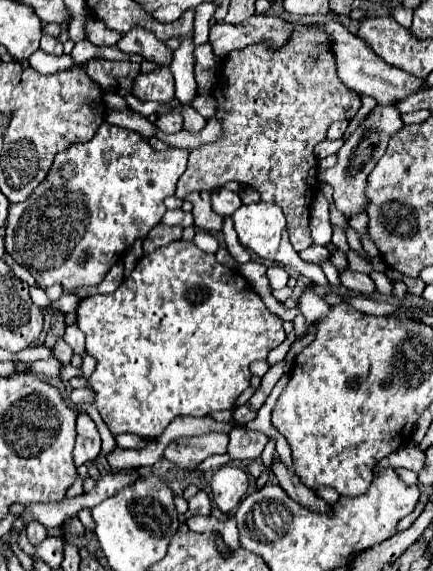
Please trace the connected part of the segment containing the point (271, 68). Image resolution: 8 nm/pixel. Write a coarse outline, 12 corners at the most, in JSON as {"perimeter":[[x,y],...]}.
{"perimeter":[[325,23],[231,51],[215,119],[189,153],[195,191],[249,185],[311,245],[315,145],[351,121]]}

